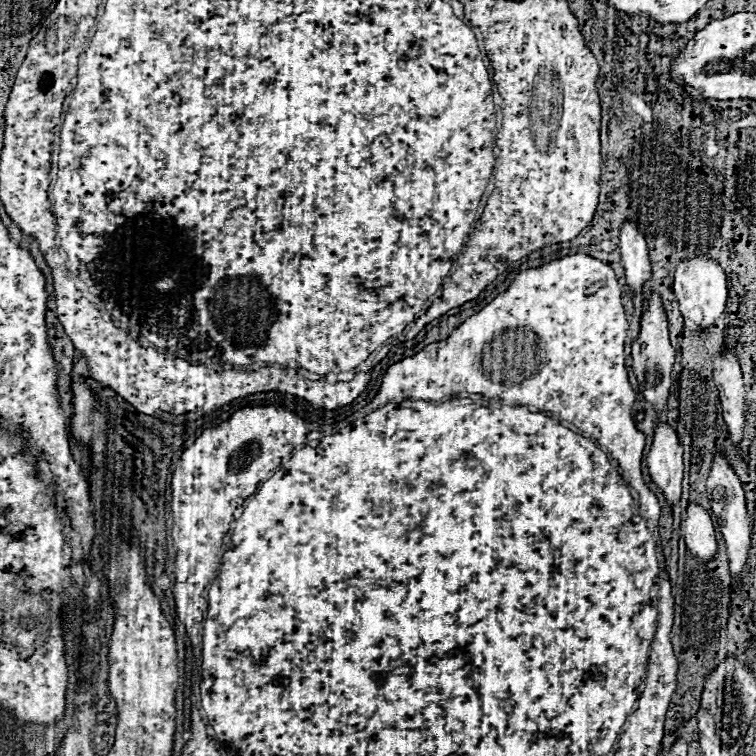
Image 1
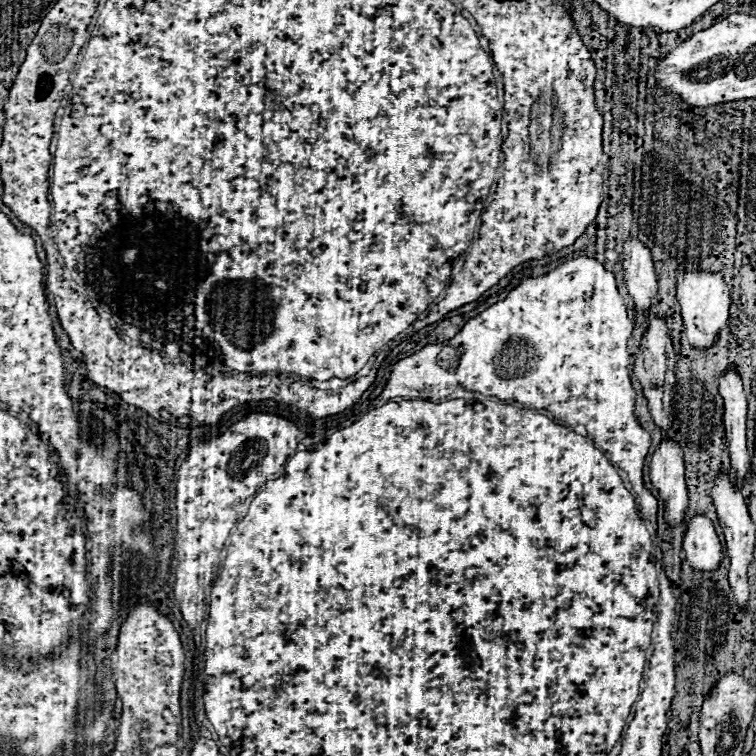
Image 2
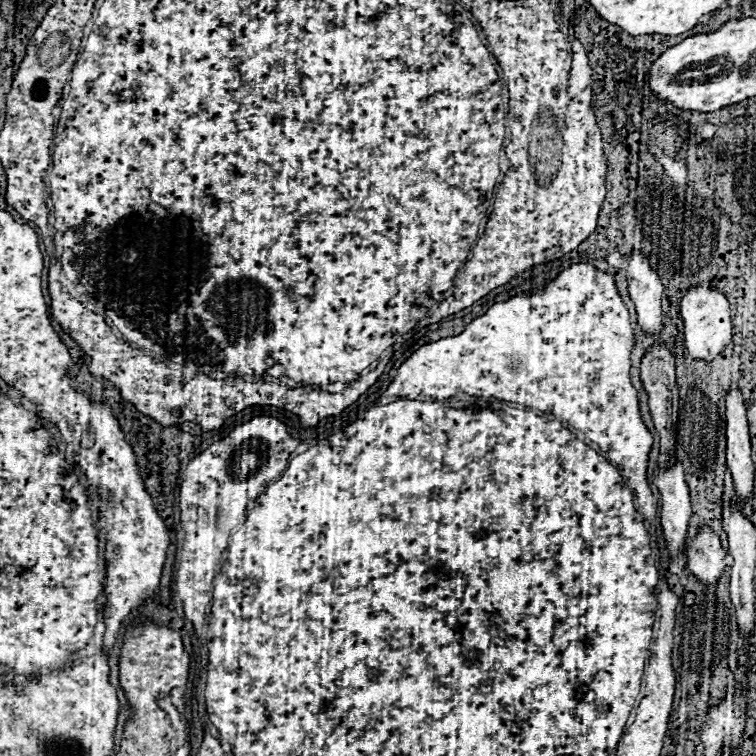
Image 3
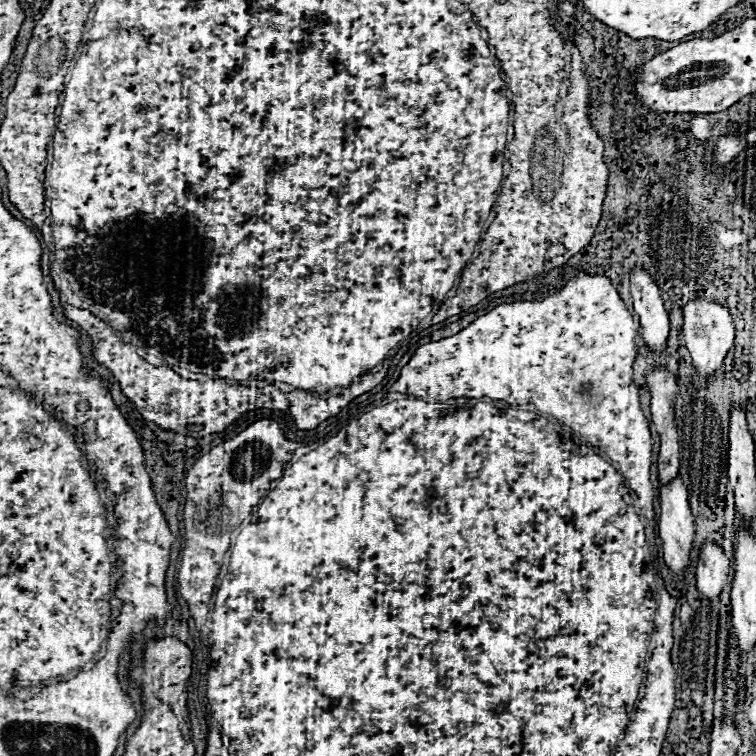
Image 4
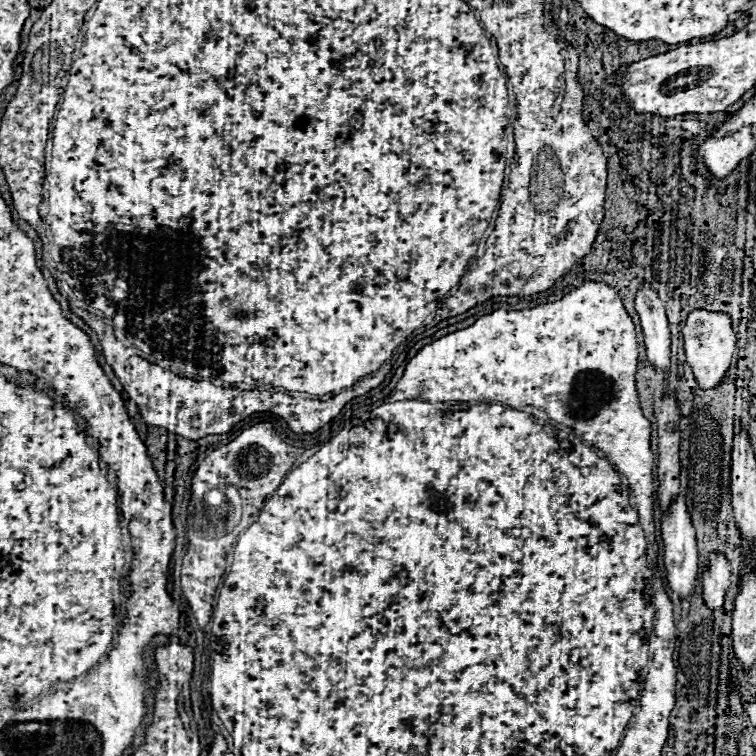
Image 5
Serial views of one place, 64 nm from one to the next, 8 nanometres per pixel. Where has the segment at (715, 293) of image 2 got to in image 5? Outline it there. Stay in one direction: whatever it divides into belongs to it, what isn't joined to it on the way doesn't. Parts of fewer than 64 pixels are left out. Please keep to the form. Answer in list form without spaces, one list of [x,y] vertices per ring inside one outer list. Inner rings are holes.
[[[708,310],[690,312],[686,326],[682,328],[682,338],[684,338],[684,348],[686,348],[686,362],[696,376],[698,388],[712,390],[720,386],[736,350],[736,334],[732,330],[728,314],[708,312]]]

